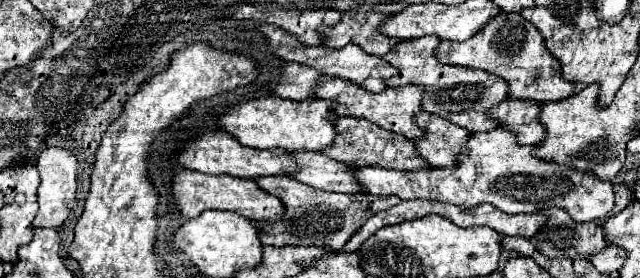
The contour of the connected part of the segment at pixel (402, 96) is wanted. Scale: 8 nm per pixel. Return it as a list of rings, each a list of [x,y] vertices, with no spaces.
[[[321,78],[319,86],[315,88],[315,96],[317,98],[325,98],[333,102],[333,112],[337,116],[355,116],[355,118],[367,118],[375,124],[379,124],[385,130],[393,130],[409,140],[417,140],[425,134],[425,130],[421,130],[415,122],[415,116],[421,112],[421,98],[423,98],[423,88],[421,86],[399,86],[399,88],[385,88],[385,92],[373,94],[349,80],[341,80],[341,78]]]

